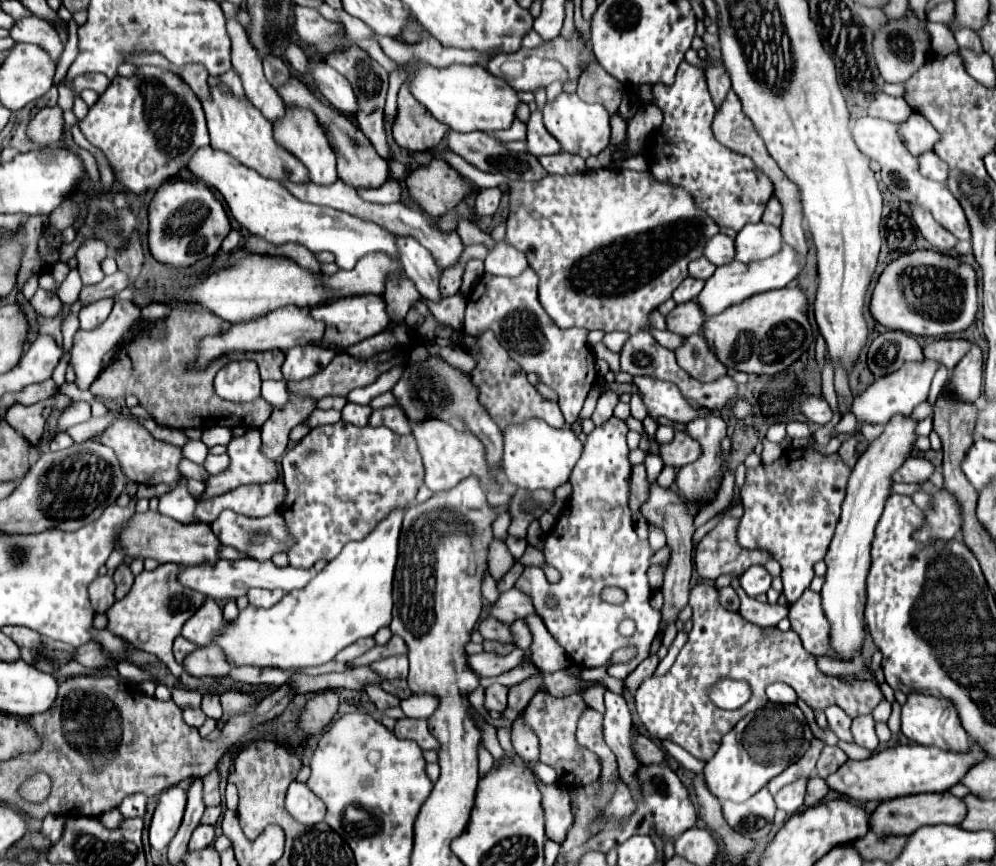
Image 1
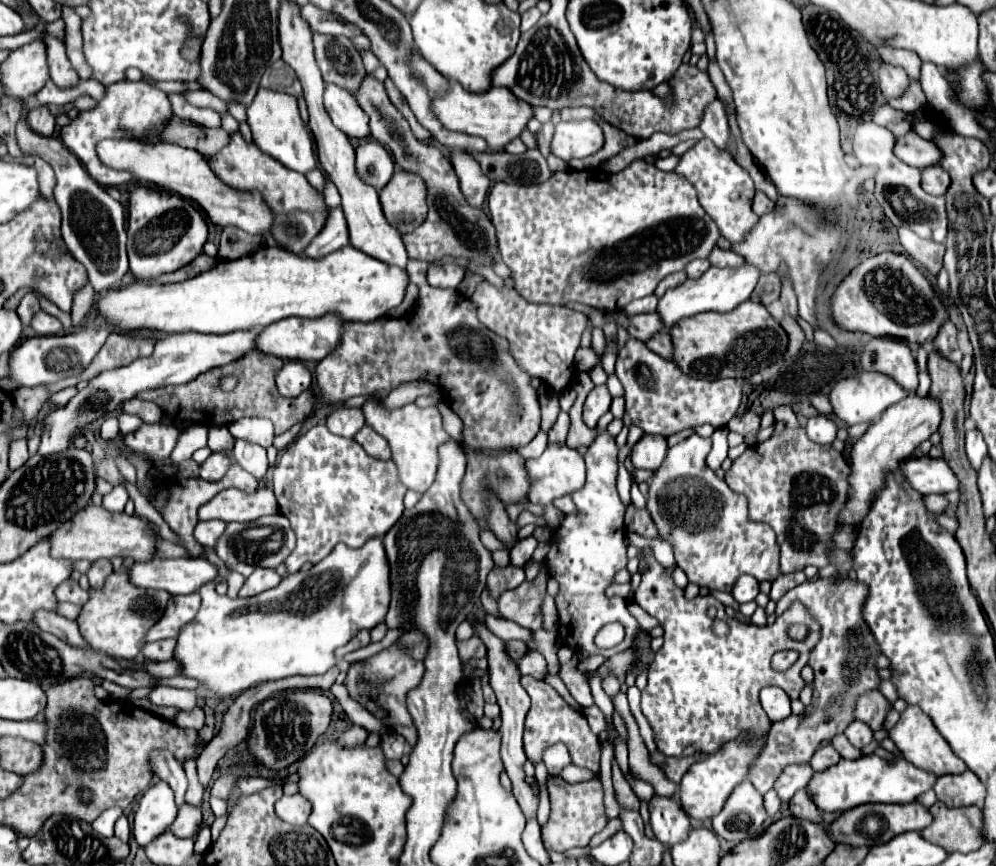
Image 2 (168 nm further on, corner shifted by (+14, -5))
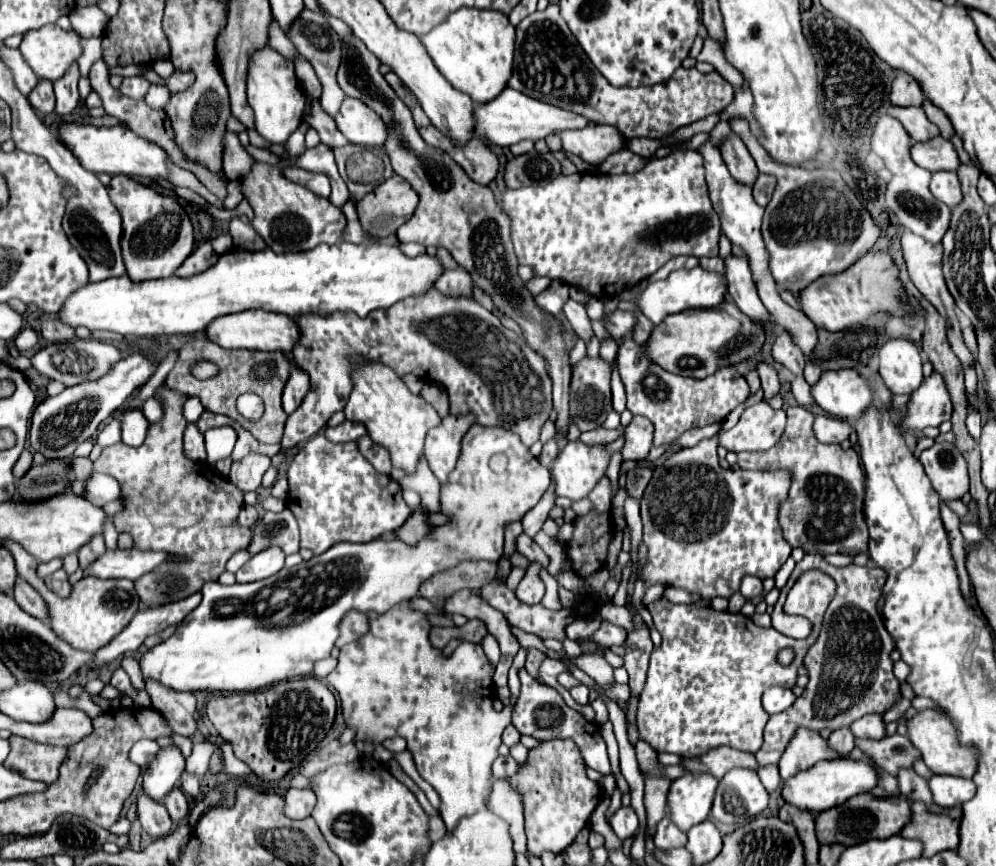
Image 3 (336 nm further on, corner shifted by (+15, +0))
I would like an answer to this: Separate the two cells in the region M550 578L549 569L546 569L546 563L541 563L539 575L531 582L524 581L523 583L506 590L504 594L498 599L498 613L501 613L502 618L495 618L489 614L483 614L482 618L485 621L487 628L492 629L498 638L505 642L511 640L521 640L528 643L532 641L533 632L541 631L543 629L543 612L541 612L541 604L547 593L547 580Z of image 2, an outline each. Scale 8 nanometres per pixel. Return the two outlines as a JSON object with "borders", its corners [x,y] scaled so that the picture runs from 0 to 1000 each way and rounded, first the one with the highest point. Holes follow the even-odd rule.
{"borders":[[[[543,650],[541,664],[533,672],[525,673],[508,681],[500,692],[500,708],[504,715],[518,719],[531,729],[543,729],[545,726],[545,707],[543,697],[549,685],[549,670],[552,667],[548,650]]],[[[485,709],[484,714],[485,717],[487,717],[489,725],[494,726],[496,732],[507,741],[523,739],[524,741],[530,742],[531,740],[534,740],[535,730],[522,724],[518,719],[513,719],[504,714],[497,714],[497,711],[492,711],[491,709]]]]}

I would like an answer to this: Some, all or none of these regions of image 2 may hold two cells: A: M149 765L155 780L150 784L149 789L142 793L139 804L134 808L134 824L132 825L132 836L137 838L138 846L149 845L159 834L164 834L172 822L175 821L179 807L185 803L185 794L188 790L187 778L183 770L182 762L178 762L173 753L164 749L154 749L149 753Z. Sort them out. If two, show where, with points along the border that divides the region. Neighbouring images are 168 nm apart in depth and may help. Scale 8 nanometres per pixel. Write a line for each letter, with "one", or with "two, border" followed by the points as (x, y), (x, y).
A: two, border (155, 780), (163, 780), (169, 786), (178, 807)

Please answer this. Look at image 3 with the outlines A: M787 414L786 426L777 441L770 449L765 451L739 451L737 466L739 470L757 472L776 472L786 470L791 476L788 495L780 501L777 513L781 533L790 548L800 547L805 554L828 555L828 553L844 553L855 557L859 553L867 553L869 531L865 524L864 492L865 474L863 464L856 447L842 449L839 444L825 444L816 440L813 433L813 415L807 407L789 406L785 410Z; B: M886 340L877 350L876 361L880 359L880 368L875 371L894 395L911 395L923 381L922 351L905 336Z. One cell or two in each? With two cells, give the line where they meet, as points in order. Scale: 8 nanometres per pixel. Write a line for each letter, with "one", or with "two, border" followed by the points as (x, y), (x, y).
A: one
B: one

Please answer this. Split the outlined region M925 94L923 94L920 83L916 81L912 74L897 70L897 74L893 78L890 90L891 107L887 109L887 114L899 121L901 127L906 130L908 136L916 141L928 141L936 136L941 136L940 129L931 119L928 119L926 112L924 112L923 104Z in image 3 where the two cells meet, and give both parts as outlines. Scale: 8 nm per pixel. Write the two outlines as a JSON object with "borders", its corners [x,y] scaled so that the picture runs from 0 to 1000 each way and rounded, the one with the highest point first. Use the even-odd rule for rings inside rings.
{"borders":[[[[901,81],[897,90],[894,104],[895,121],[903,124],[925,122],[929,109],[927,109],[924,96],[916,85]]],[[[895,121],[891,132],[903,140],[912,157],[920,163],[932,163],[940,157],[945,157],[944,149],[935,137],[932,137],[926,122],[903,124]]]]}

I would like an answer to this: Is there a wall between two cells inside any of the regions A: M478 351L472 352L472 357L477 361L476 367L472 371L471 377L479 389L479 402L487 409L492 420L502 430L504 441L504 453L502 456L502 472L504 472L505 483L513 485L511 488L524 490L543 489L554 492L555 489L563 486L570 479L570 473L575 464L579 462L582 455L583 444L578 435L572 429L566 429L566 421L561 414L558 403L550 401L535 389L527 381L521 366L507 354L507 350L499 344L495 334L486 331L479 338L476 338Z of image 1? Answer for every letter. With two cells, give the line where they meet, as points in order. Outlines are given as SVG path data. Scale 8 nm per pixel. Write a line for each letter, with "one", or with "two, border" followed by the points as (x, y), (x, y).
A: two, border (564, 426), (551, 426), (545, 420), (530, 417), (520, 423), (510, 423), (502, 430)

